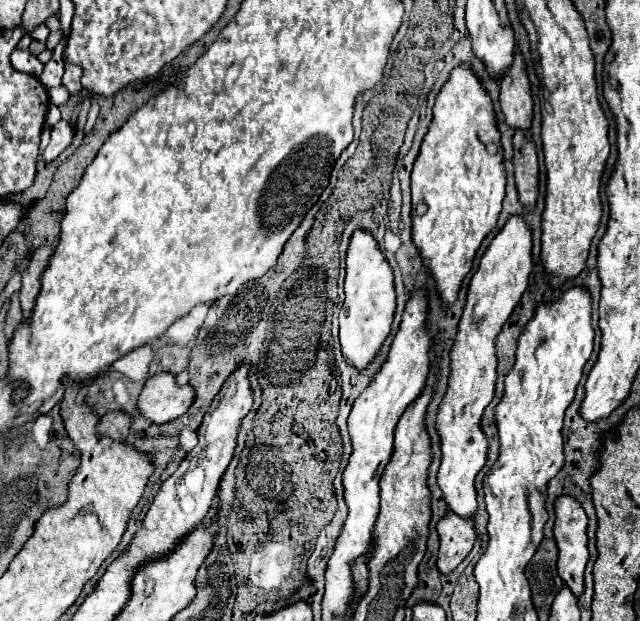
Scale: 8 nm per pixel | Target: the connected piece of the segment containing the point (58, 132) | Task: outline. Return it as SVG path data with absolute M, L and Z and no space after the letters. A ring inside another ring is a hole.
M60 120L54 128L52 128L52 136L50 136L50 144L44 150L44 160L54 160L60 156L60 152L64 148L68 148L72 144L74 132L70 128L70 124L66 120Z

